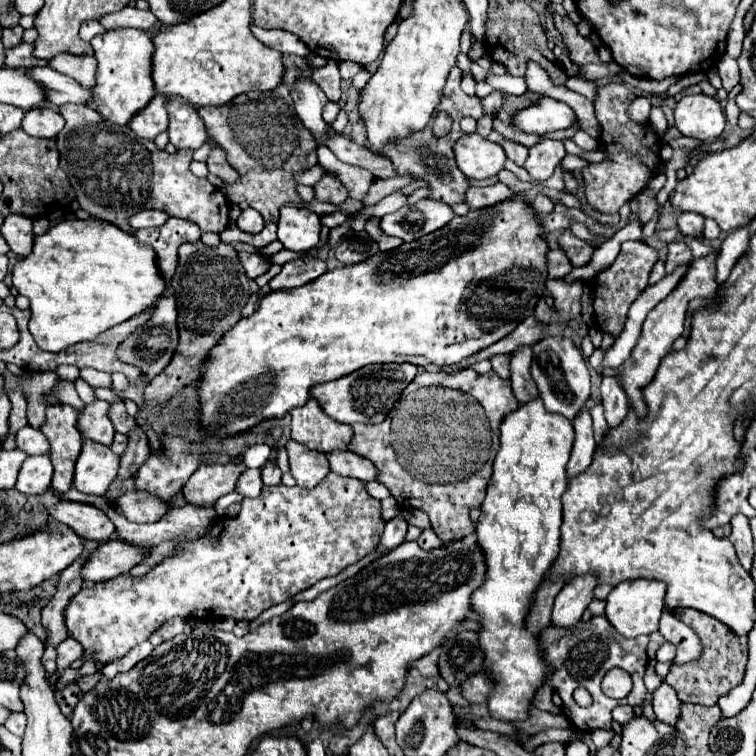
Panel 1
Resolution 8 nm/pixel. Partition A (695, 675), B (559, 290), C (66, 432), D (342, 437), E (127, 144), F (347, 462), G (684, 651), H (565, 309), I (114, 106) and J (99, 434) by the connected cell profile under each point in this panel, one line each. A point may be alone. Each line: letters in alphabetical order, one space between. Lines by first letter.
A
B H
C
D
E
F
G
I
J

